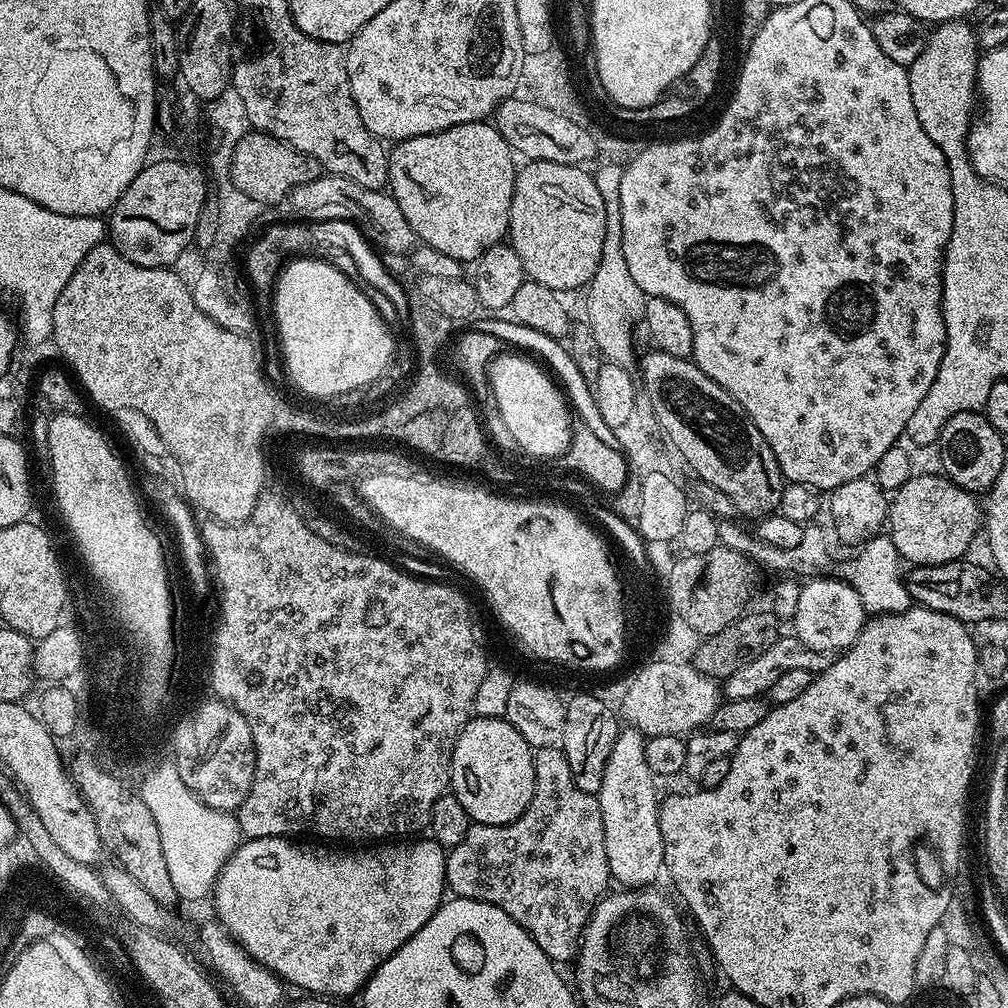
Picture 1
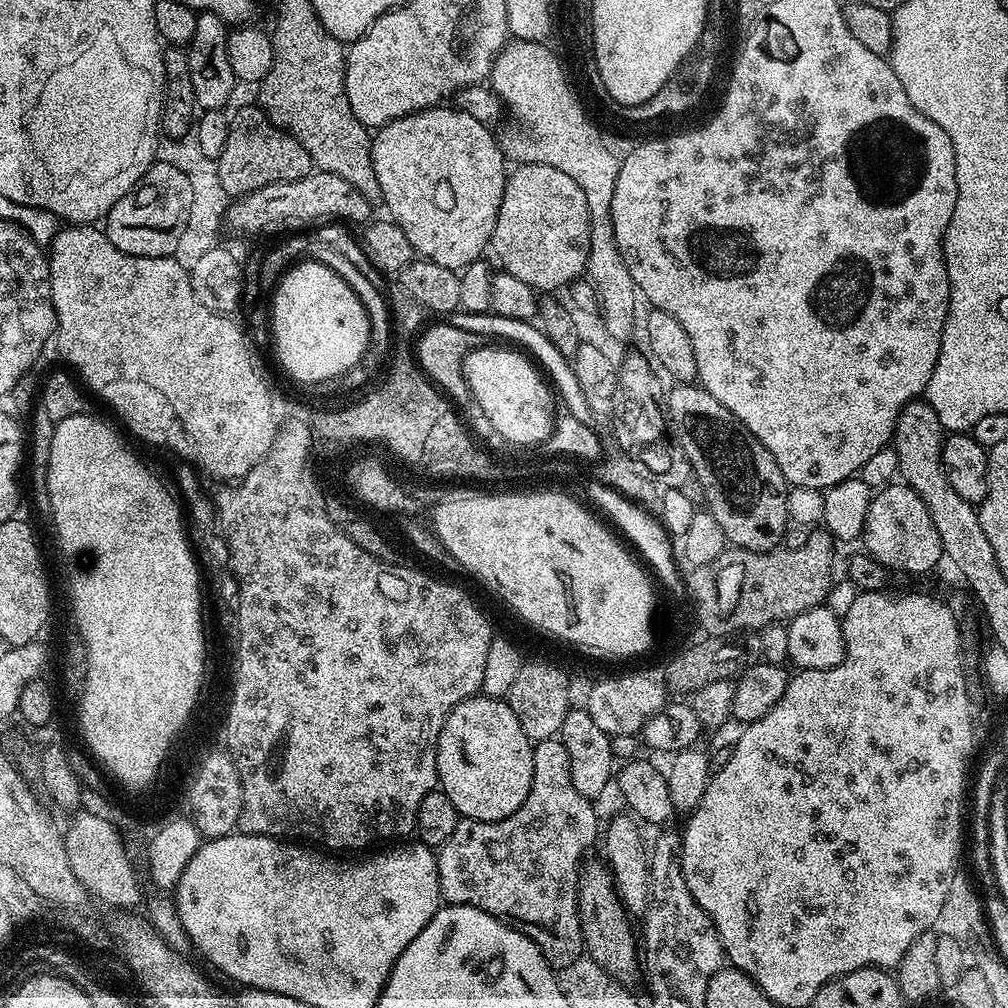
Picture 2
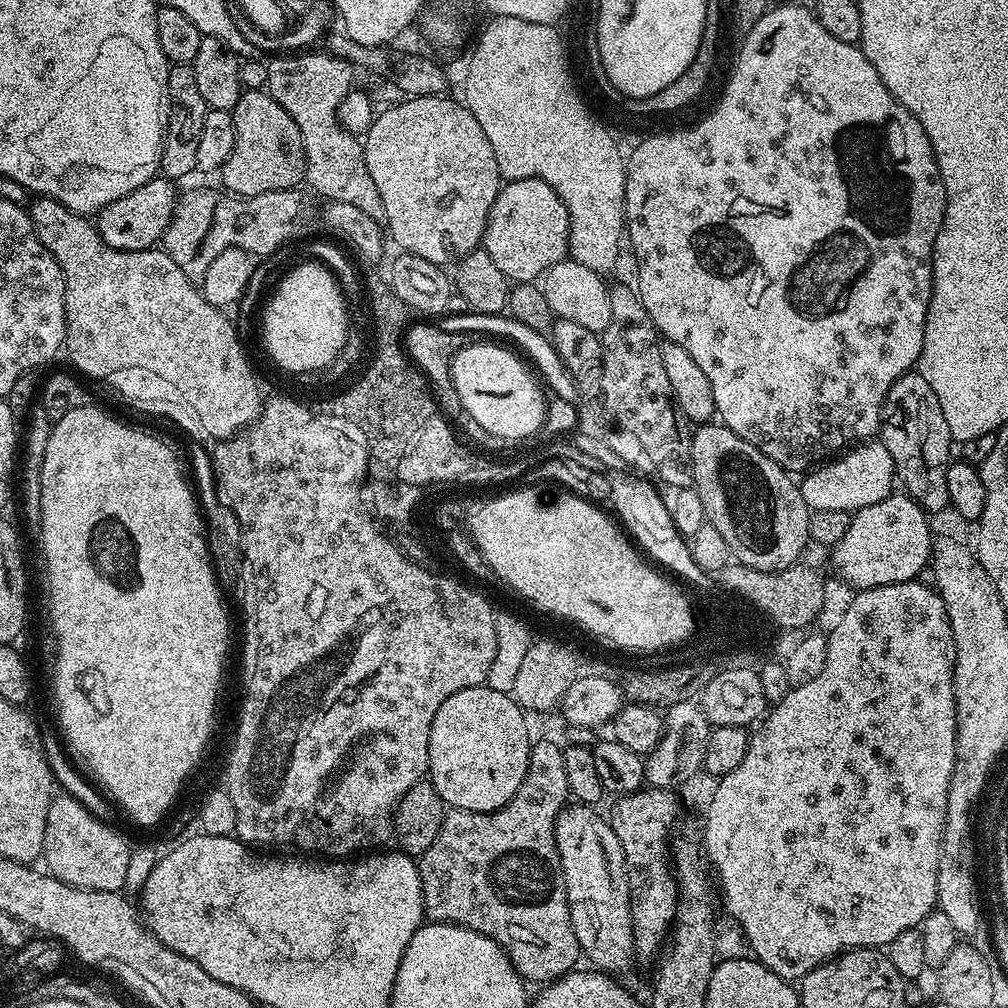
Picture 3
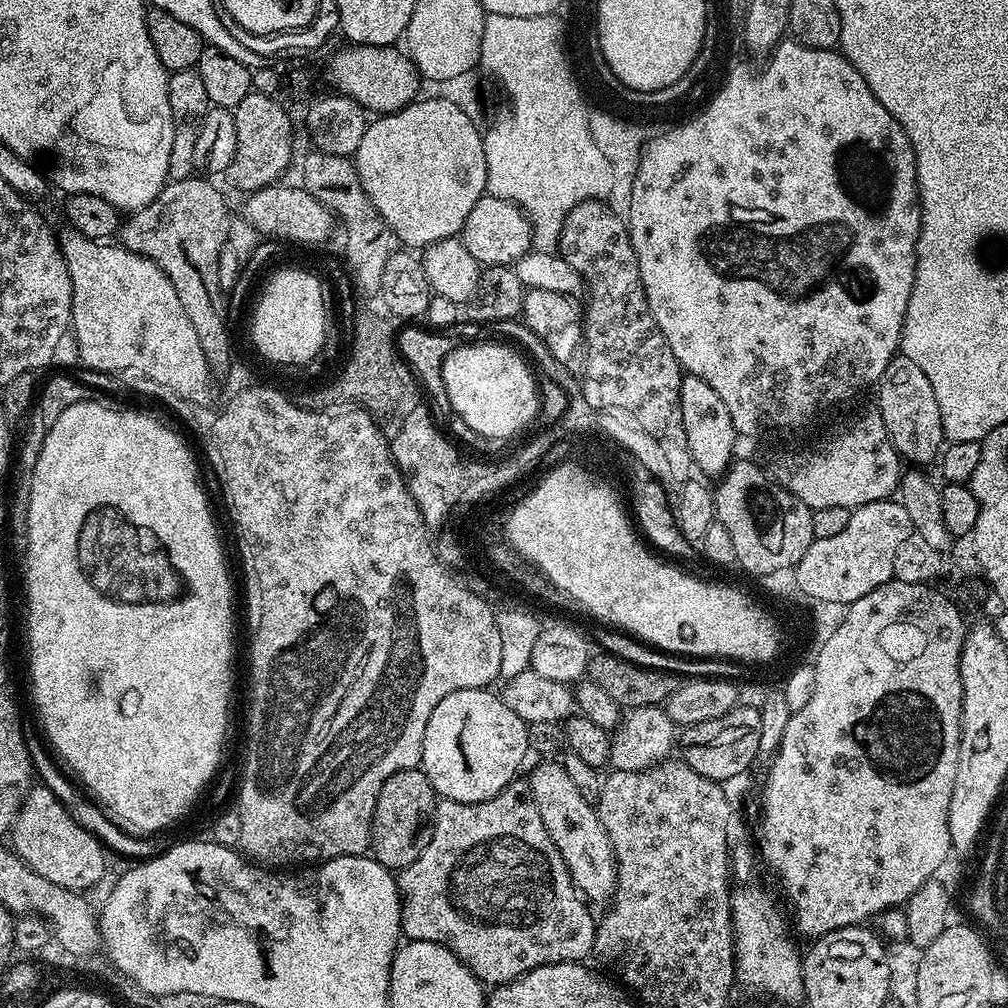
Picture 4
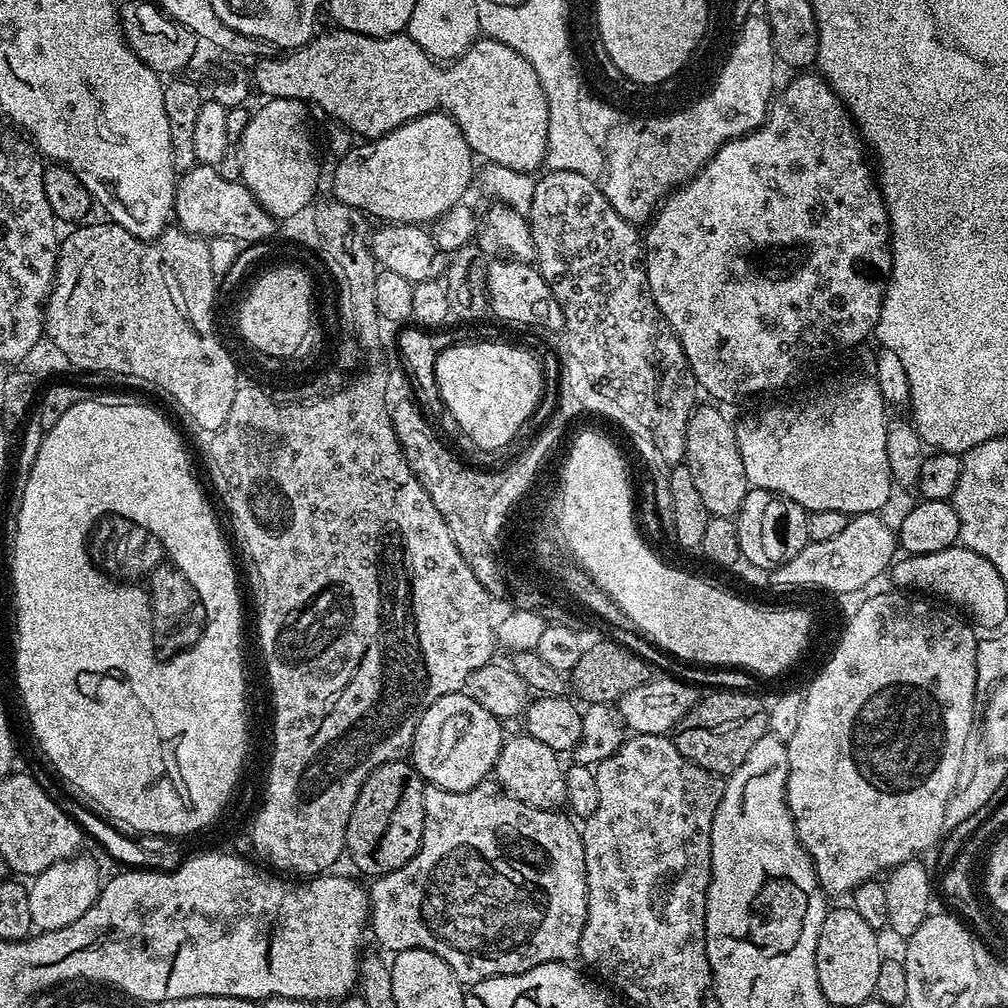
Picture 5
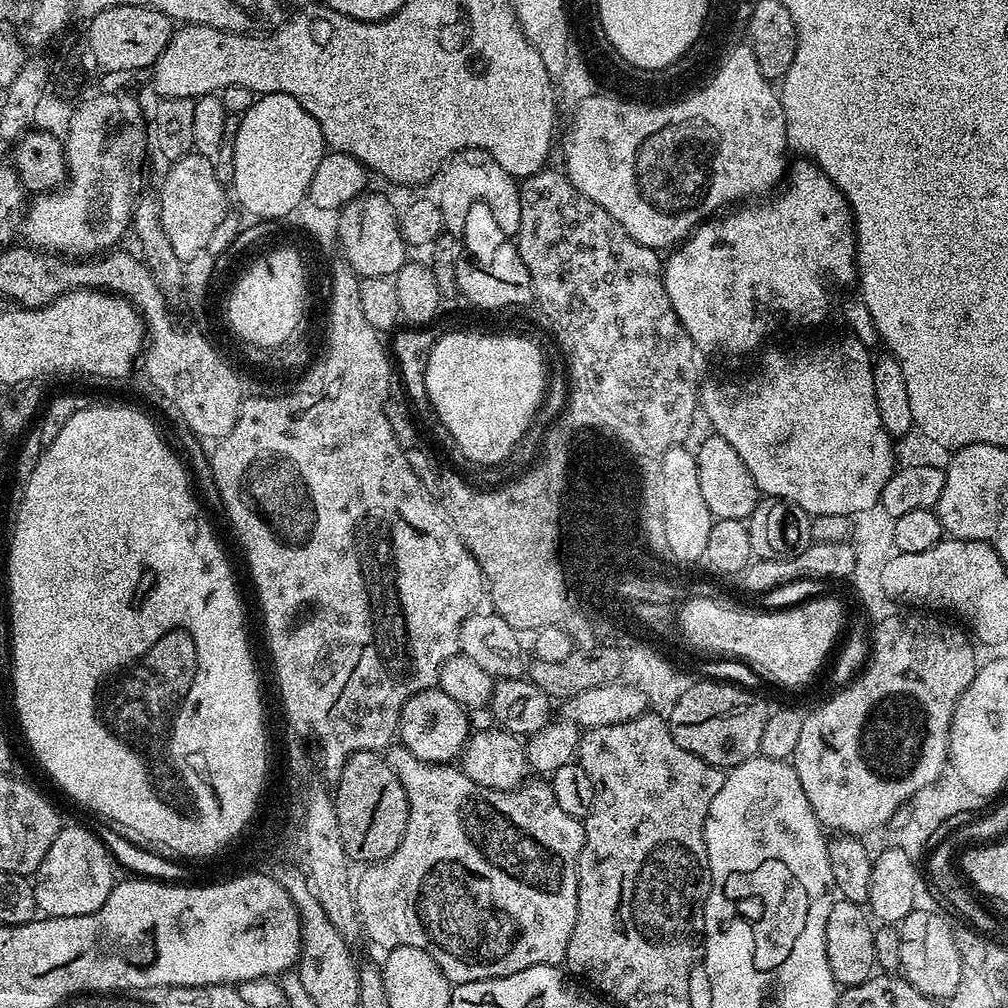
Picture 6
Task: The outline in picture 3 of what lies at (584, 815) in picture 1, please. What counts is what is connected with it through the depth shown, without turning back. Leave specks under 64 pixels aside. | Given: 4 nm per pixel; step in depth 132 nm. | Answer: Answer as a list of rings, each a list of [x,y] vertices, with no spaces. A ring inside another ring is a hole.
[[[540,740],[531,745],[528,753],[528,773],[518,786],[518,794],[506,802],[496,812],[461,812],[452,810],[445,815],[442,822],[442,830],[438,830],[438,838],[425,850],[424,855],[419,857],[420,877],[422,878],[422,894],[424,895],[424,915],[429,921],[438,924],[457,924],[463,928],[474,930],[502,946],[502,950],[510,958],[510,962],[523,976],[525,981],[544,980],[540,982],[551,982],[559,980],[567,972],[573,971],[576,964],[582,960],[582,953],[578,946],[578,938],[574,934],[574,926],[570,922],[570,910],[568,909],[568,895],[564,889],[564,874],[560,871],[560,855],[556,849],[556,819],[561,810],[569,803],[570,793],[566,782],[566,758],[564,748],[556,745],[552,740]]]

